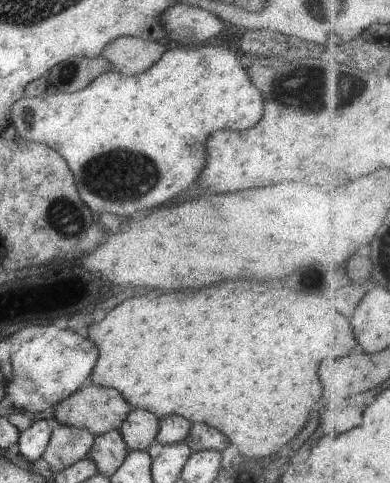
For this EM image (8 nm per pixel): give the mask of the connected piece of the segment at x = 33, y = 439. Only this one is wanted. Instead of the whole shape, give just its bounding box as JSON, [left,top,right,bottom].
[17,420,51,463]

